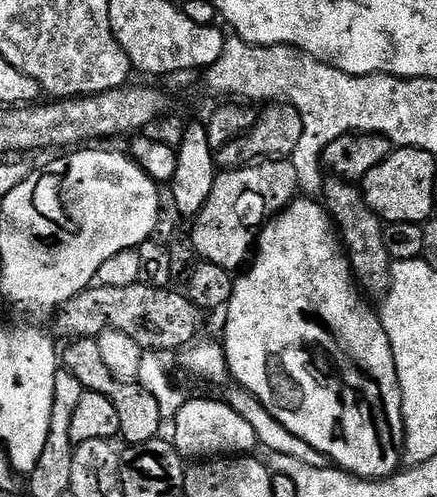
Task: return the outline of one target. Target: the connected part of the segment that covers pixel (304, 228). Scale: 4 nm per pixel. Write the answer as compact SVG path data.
M298 197L260 227L252 262L242 278L234 281L231 300L223 311L223 345L234 383L254 394L287 432L326 454L334 467L357 478L392 478L402 469L405 452L395 356L380 313L365 303L366 295L353 277L349 255L328 210L320 201Z

